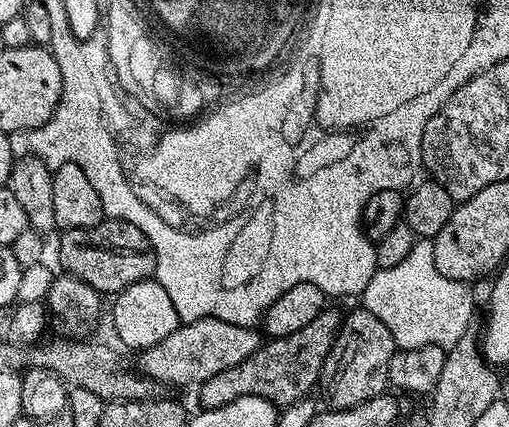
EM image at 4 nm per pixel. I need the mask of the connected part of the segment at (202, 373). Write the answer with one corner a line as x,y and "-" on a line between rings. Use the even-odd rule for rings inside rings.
220,318
194,320
191,324
179,323
178,328
172,330
168,338
164,338
164,342
156,342
156,346
141,349
137,353
136,368
142,375
150,377
159,385
191,384
191,386
197,386
232,366
240,366
244,358
256,354
256,350
263,342
263,337
257,327
236,326

